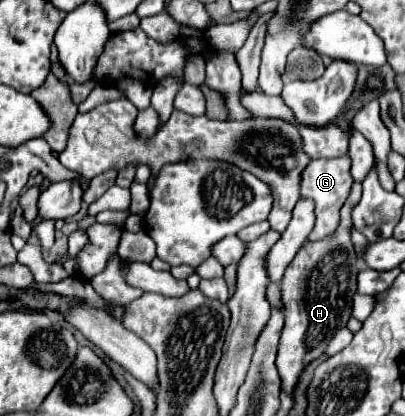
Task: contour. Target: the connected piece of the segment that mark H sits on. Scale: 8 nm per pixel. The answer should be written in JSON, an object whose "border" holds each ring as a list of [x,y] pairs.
{"border":[[[354,182],[348,200],[342,206],[340,226],[336,228],[334,236],[328,236],[326,240],[316,240],[316,242],[308,240],[298,250],[296,258],[288,266],[284,280],[280,284],[286,324],[280,336],[276,364],[278,364],[278,372],[288,394],[292,394],[304,366],[312,362],[316,356],[324,354],[324,348],[330,342],[330,338],[340,328],[344,328],[350,318],[352,296],[356,294],[356,276],[360,272],[358,270],[360,262],[358,262],[354,244],[350,240],[350,232],[352,232],[350,212],[358,204],[360,196],[362,196],[362,186]]]}

